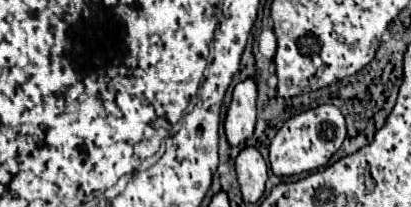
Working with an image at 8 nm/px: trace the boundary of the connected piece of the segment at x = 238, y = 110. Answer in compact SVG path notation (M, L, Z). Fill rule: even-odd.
M253 79L241 81L233 91L233 101L225 117L225 135L231 147L243 145L255 131L257 85Z

